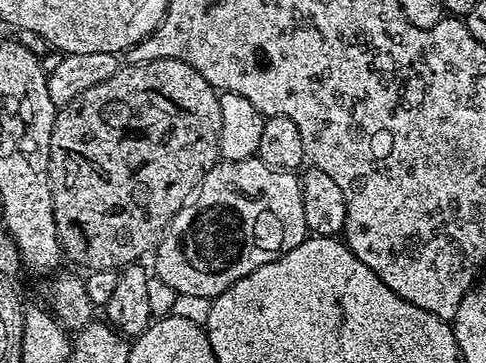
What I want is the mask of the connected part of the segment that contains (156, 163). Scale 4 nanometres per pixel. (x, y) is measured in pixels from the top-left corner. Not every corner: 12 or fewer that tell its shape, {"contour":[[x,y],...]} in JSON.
{"contour":[[124,64],[59,107],[63,253],[133,265],[220,158],[220,94]]}

